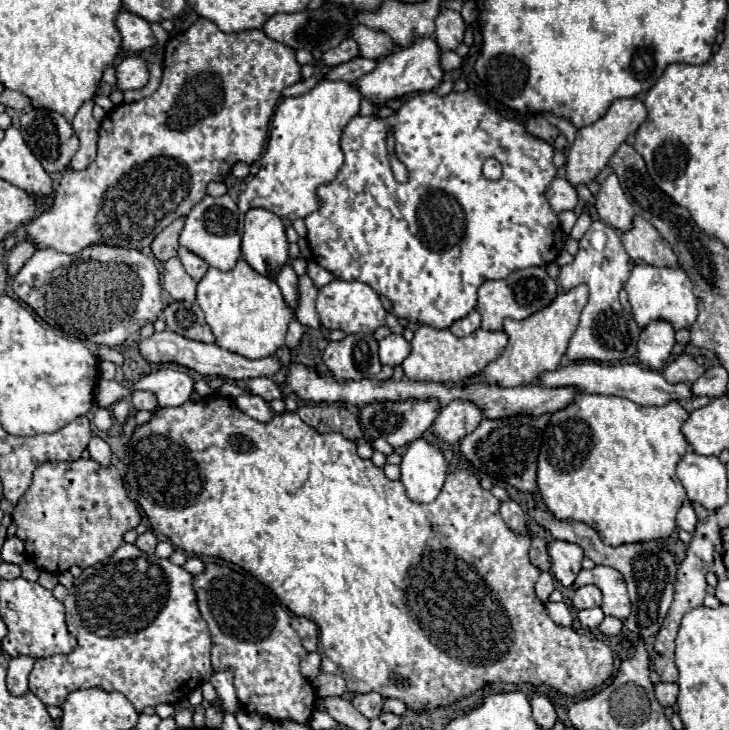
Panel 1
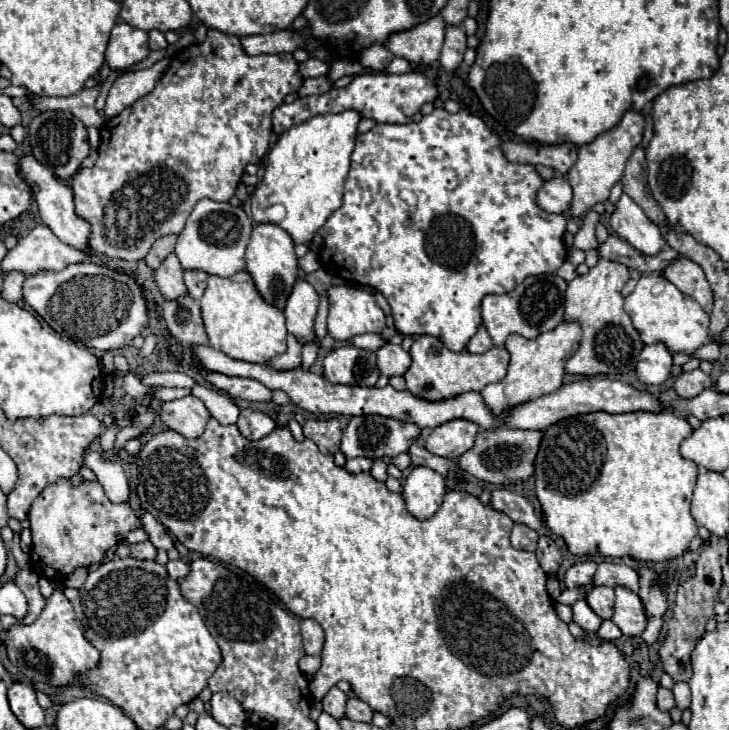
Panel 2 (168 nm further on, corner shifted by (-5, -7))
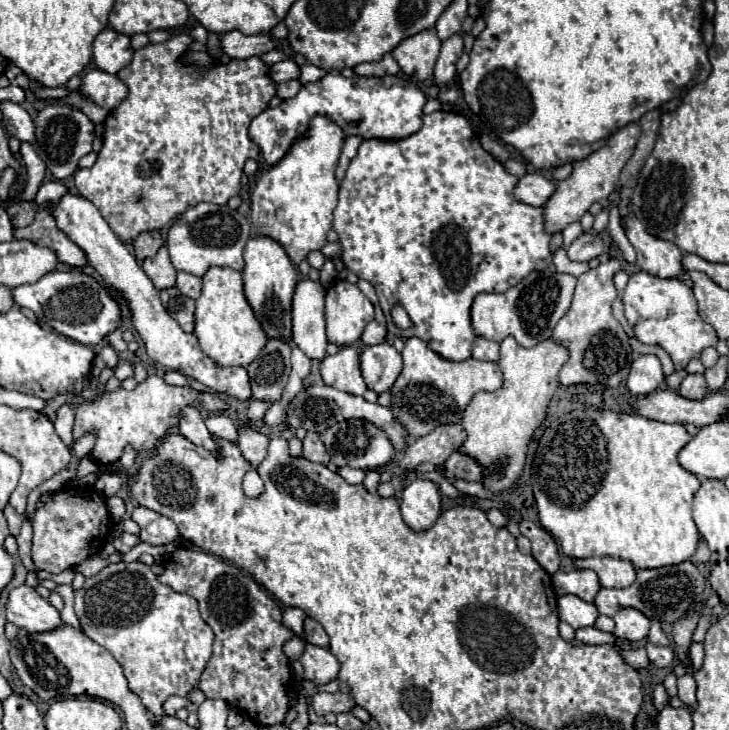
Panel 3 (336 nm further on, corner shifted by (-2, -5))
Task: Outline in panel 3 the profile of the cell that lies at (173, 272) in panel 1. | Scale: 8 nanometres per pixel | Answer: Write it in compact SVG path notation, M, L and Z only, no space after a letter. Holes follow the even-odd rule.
M162 247L154 257L144 259L142 269L152 279L156 289L168 289L176 285L176 269L168 257L168 247Z

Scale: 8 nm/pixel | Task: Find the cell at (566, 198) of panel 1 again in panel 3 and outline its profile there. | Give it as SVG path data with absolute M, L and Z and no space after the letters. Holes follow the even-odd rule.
M528 173L524 177L520 177L516 189L514 189L514 197L526 205L532 207L542 207L544 201L548 201L548 197L552 197L556 185L546 179L542 173Z

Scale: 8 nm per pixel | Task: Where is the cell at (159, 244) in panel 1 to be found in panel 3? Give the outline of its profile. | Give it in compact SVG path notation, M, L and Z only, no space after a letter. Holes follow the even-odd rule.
M148 231L148 233L140 233L138 239L134 241L134 255L138 261L144 261L148 257L154 257L156 251L164 245L162 235L158 231Z

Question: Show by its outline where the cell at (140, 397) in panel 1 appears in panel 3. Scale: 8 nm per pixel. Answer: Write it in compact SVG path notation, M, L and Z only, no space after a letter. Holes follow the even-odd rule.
M188 405L178 413L178 429L180 433L190 439L196 445L206 447L208 451L214 451L216 445L210 439L210 431L204 425L204 417L196 405Z

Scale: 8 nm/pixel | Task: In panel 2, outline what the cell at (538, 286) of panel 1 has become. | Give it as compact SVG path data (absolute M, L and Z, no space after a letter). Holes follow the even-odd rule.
M557 273L527 277L517 289L503 295L485 295L481 301L483 325L489 331L493 345L503 345L511 333L517 333L525 339L535 339L541 333L555 329L563 321L565 309L565 291L567 281Z

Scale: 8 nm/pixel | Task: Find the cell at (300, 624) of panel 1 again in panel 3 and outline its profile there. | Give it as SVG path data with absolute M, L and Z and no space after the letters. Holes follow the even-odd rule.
M312 617L304 619L304 641L316 647L328 647L328 635L324 627L318 621L314 621Z

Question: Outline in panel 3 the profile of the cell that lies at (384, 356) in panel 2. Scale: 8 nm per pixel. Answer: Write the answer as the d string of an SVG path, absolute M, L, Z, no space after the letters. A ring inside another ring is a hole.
M388 343L364 347L360 361L364 381L376 393L390 389L402 371L402 355Z

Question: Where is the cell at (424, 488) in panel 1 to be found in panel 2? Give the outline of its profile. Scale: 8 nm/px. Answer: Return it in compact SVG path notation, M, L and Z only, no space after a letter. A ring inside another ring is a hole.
M411 467L403 485L403 497L407 511L415 519L425 521L433 517L441 507L445 493L445 479L439 473L429 467Z

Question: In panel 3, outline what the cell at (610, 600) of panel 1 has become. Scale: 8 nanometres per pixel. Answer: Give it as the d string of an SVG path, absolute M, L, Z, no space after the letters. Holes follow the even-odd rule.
M624 607L614 615L614 621L616 621L614 635L618 639L642 641L644 637L648 637L648 617L644 617L644 613L640 613L638 609Z

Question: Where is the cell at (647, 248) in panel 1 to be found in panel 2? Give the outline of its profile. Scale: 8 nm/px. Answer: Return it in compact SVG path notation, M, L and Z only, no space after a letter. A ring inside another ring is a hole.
M683 257L683 259L679 259L679 263L671 263L671 267L667 267L663 273L677 289L681 289L685 295L693 297L703 307L703 311L707 315L711 313L713 291L711 291L711 285L707 283L707 279L705 279L703 269L697 263Z

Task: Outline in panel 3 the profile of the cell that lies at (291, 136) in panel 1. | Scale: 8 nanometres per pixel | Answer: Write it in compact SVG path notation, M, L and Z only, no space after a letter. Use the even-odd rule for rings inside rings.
M316 115L308 129L292 141L288 153L262 173L256 183L252 193L252 225L260 235L276 239L294 265L306 259L306 253L326 243L326 233L332 227L332 211L338 203L338 179L334 173L342 145L342 129L332 119Z

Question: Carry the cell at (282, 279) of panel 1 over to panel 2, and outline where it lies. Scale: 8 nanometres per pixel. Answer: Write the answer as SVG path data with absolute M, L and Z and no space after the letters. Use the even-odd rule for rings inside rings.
M297 281L285 307L287 331L297 337L299 343L315 341L315 317L317 317L319 293L307 281Z

